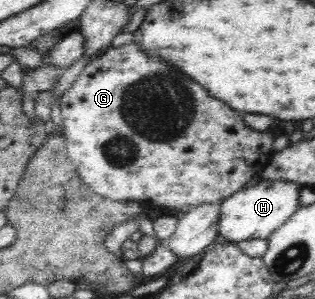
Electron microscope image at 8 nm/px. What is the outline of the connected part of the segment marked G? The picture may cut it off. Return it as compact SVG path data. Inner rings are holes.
M136 43L122 45L114 48L110 46L104 54L96 56L82 68L80 74L75 78L70 90L67 90L59 100L62 119L64 122L65 146L67 147L67 158L80 176L82 183L97 196L108 198L114 201L132 201L142 203L149 209L160 209L165 214L180 216L190 212L193 208L198 208L203 204L212 204L224 201L231 195L242 192L247 183L255 178L260 178L262 170L268 165L276 154L274 151L274 138L268 132L257 132L249 128L241 118L240 114L234 112L230 106L224 102L212 98L206 94L202 86L196 86L188 76L180 74L168 64L162 64L158 59L150 59L140 51Z

